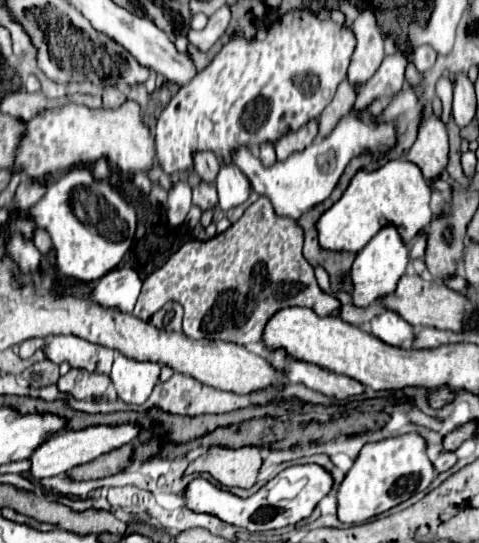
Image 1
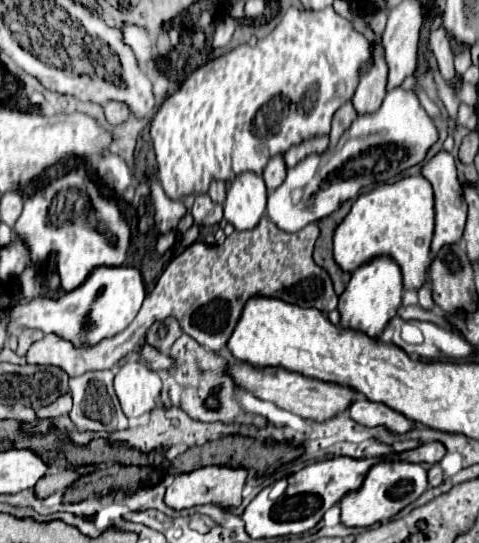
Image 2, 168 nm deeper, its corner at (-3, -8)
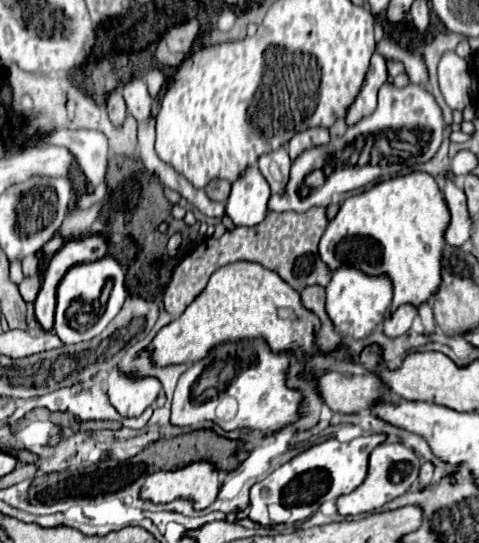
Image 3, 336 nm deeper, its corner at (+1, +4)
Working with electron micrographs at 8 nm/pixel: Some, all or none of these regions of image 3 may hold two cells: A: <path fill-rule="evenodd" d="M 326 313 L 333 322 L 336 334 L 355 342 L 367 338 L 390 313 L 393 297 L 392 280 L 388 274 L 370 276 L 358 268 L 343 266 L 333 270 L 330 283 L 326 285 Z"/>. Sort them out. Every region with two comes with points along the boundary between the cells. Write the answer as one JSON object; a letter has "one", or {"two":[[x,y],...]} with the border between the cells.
{"A":"one"}

